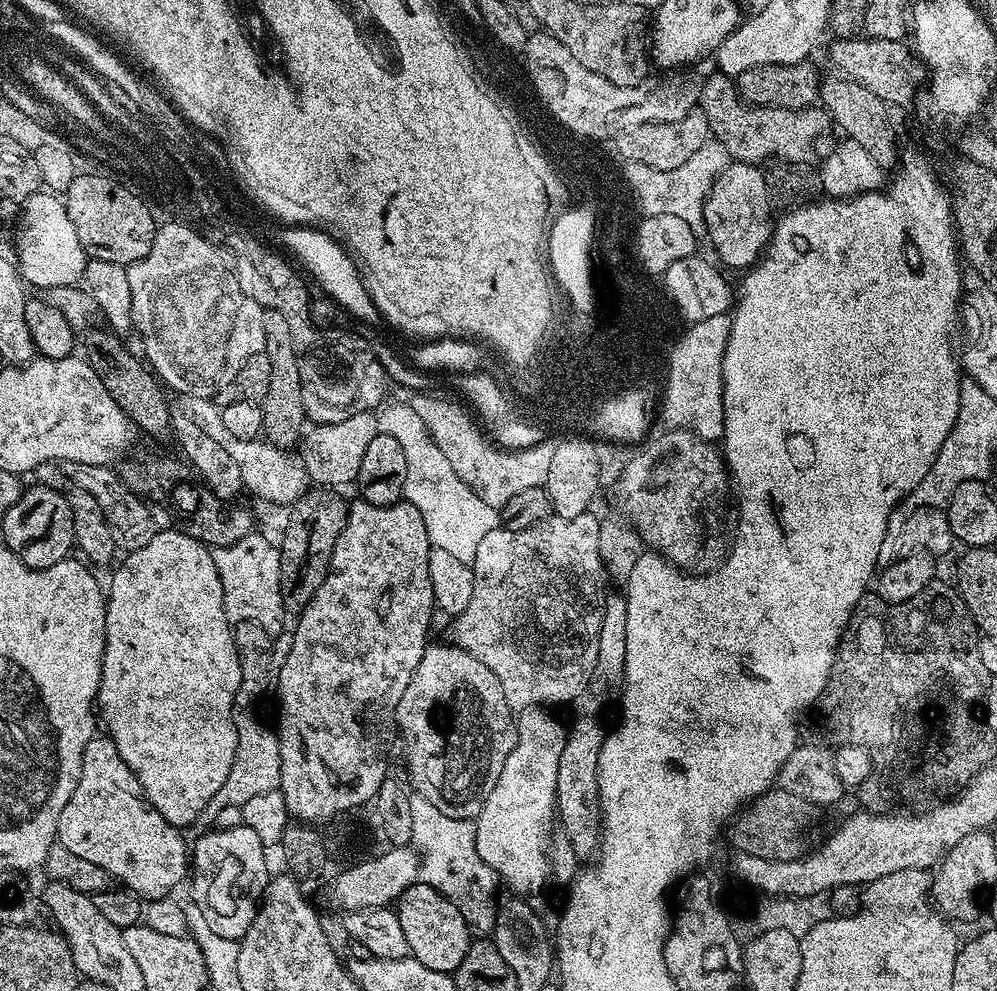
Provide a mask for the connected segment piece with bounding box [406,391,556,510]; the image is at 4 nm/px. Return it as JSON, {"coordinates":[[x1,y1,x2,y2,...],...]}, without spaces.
{"coordinates":[[413,391,406,403,421,418,438,450,450,463,452,475,467,485,486,506,502,510,519,491,543,487,548,480,555,443,545,440,532,447,506,450,480,430,471,416,454,400,438,398,430,392]]}

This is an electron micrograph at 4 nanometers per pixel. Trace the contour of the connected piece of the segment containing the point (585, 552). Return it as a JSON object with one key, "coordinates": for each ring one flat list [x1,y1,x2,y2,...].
{"coordinates":[[589,510,578,514,578,518,562,518,558,515,551,515,540,524,526,530,510,530,503,526,497,526,482,538,478,546,478,554,472,559,472,573,474,574,474,594,470,594,470,606,462,610,460,616,451,621,452,636,456,647,466,650,478,658,478,662,486,662,490,670,502,682,502,694,506,694,506,702,514,710,535,708,537,706,551,706,550,704,567,705,586,686,590,678,590,670,594,670,594,661,598,658,598,630,602,630,602,614,604,613,604,598,606,587,606,573,604,561,600,559,600,547,598,546,598,534,600,533,600,520,595,516,595,511]]}

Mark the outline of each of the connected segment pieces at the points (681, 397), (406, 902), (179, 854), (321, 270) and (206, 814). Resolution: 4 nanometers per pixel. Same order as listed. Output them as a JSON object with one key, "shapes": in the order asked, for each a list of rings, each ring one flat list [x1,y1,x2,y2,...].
{"shapes":[[[727,315,715,316,685,329,684,337,668,356,668,377,662,380,658,416,670,427,684,427,704,436,716,436,724,422,722,358,732,322]],[[417,882,402,893,394,905,394,911,398,922,402,922,402,931,406,933,408,950,413,958,422,962,422,966,430,966,430,970,455,973,473,942,473,937,468,936,470,926,466,918,462,918,458,906,438,894,438,890,429,884]],[[106,734,97,735,88,743,88,750,82,766,82,774,78,778,78,786,74,786,74,794,70,794,70,802,62,806,62,814,58,818,56,839,62,847,73,854,78,854,87,861,109,872,111,879,121,880,127,891,135,894,141,901,157,900,163,896,172,896,180,883,185,883,190,872,190,848,175,824,166,822,162,814,144,797,142,786,122,762,122,754,118,754,118,746]],[[310,227,302,228,299,231,287,231,278,240,281,245,288,247,304,263,305,269,303,268,303,271,309,277,312,275,320,283,321,290,334,303,341,304,354,319,361,320,364,324,381,323,380,311,376,309,374,298,370,298,370,294,366,290,364,277,360,275,359,270,354,266,354,262,348,257,348,253,332,237]],[[244,714,235,717,236,732,238,736,238,749,235,751,234,766,231,767,230,774,227,775,226,782,222,784,222,789,218,790,210,802,201,810,198,818,186,832,189,843,195,843,198,838,204,836,206,832,215,829,215,820,218,812,224,807,232,805,241,806,259,794,266,794,269,790,279,788,281,782,281,746,280,737,272,727,268,728,258,719]]]}

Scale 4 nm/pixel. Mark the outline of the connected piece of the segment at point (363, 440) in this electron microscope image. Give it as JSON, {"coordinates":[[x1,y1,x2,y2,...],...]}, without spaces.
{"coordinates":[[373,411,350,415,342,422,309,427,301,435,298,446,301,454,299,454,300,463,309,481,322,488,351,485,355,481,359,467,362,466,367,447,378,432,377,415]]}

